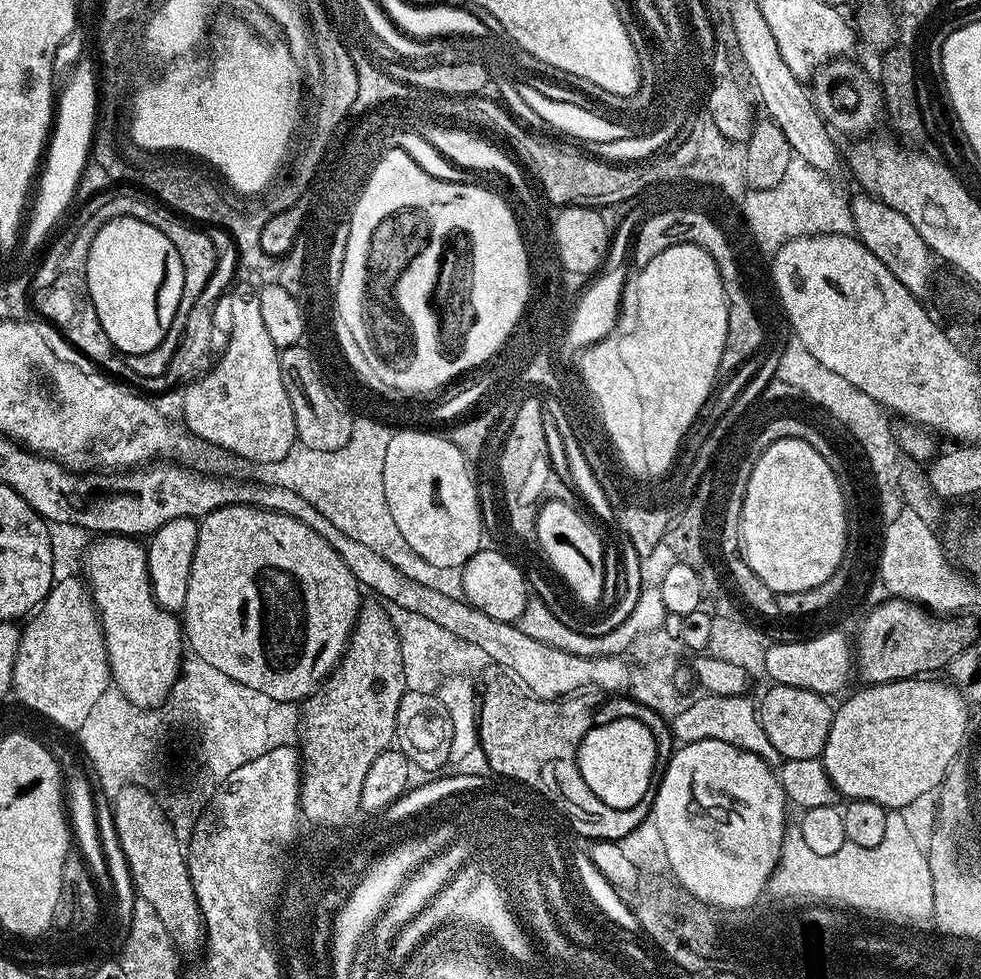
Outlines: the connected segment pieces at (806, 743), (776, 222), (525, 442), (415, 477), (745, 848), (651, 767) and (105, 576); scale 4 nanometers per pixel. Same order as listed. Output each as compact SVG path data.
M773 683L772 689L758 700L758 715L766 738L770 738L770 749L780 758L814 759L823 757L826 738L830 734L834 708L817 692L802 690L798 686Z
M790 167L783 176L776 189L749 189L749 198L741 206L740 213L747 233L756 242L757 248L766 256L775 255L786 242L796 237L835 235L849 236L855 233L851 205L847 199L838 198L831 182L832 178L827 173L816 169L803 169L803 174L798 174L797 167Z
M524 400L512 416L512 425L500 447L500 484L504 487L504 504L508 507L508 524L516 536L531 541L536 535L536 516L541 504L557 500L575 505L578 496L569 481L563 480L551 465L547 452L543 416L546 408L536 400Z
M396 430L390 446L386 446L386 506L390 506L402 538L410 542L410 550L426 558L430 566L463 569L464 563L482 547L480 500L468 470L470 464L464 460L456 442L432 432Z
M703 740L677 747L672 754L672 760L663 769L664 777L659 777L656 792L656 805L651 806L650 812L656 817L659 833L662 836L663 845L666 846L667 867L676 875L675 883L689 892L694 899L708 904L712 908L723 910L735 910L734 908L748 908L764 892L764 887L769 887L772 874L776 870L776 864L780 861L780 848L784 845L784 806L786 799L783 787L780 785L777 773L764 761L765 757L758 752L748 752L745 748L739 748L733 744L727 744L721 740Z
M633 716L618 718L616 722L608 722L606 725L593 723L591 730L582 738L580 749L576 754L576 761L580 767L582 778L586 778L586 786L590 786L590 790L594 790L594 794L598 794L598 798L606 806L612 810L632 808L635 804L642 803L644 795L648 792L648 787L650 787L649 792L653 787L654 776L652 780L652 771L657 771L658 768L656 739L654 734L650 734L650 730L646 726L637 724Z
M111 534L101 535L93 539L87 547L82 561L82 576L86 581L88 590L92 594L92 600L96 604L96 612L100 616L100 629L104 635L104 645L108 655L108 670L114 688L122 693L131 704L138 708L154 709L157 705L164 703L171 694L171 688L174 686L177 676L181 674L182 657L186 652L186 640L182 635L182 624L173 613L162 608L159 602L154 598L152 587L150 586L150 574L148 573L148 553L145 545L139 539L130 536L114 536Z

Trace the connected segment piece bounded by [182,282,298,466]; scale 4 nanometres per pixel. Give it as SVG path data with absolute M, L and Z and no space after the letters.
M240 282L231 289L232 305L229 306L228 312L232 315L232 329L228 332L228 345L225 346L224 353L221 356L219 353L212 369L205 376L192 381L183 389L182 423L199 440L233 452L241 461L249 460L252 464L270 466L286 458L286 454L290 454L290 450L297 447L298 441L294 426L294 410L290 406L286 386L282 386L280 353L270 340L269 332L262 322L259 291L255 287L252 289L248 284L250 283Z

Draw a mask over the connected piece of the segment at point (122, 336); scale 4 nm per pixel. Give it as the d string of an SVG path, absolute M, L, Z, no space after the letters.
M122 215L108 219L94 236L86 258L85 276L89 298L94 302L94 310L98 310L98 322L102 322L102 330L106 330L106 338L117 353L125 357L146 354L162 342L178 311L183 282L182 259L162 230L138 216Z

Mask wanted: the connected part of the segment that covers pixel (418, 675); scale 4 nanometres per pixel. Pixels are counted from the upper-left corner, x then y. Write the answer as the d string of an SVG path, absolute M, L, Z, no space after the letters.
M404 612L400 617L395 617L394 623L396 637L400 640L407 690L435 693L449 678L463 677L463 672L479 673L485 667L486 657L478 646L450 634L450 630L444 630L438 622L430 622L430 618L417 616L415 612Z

